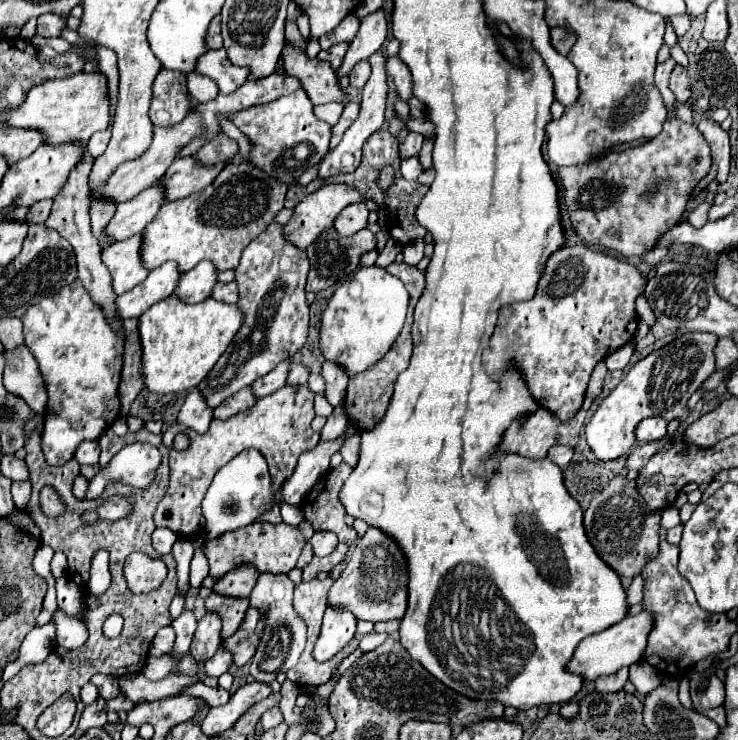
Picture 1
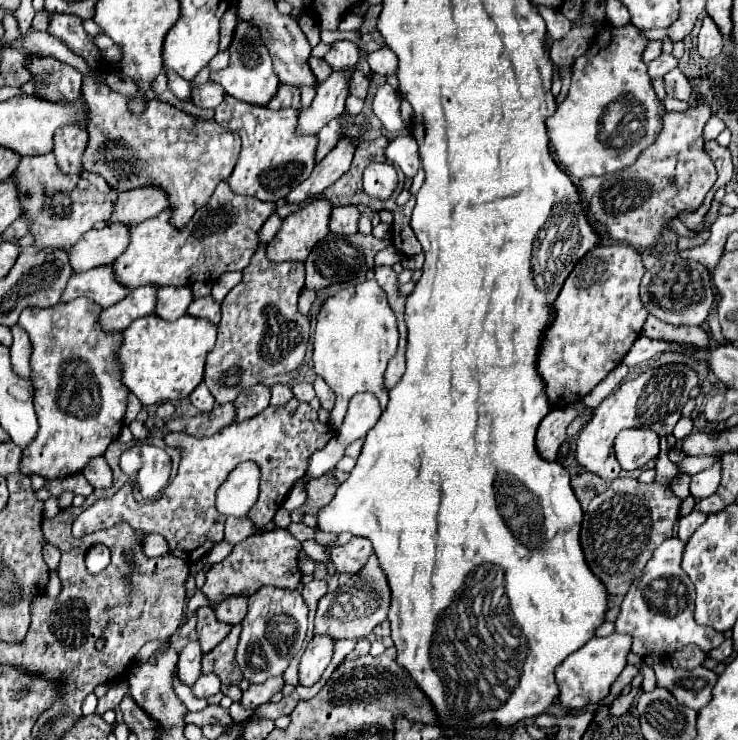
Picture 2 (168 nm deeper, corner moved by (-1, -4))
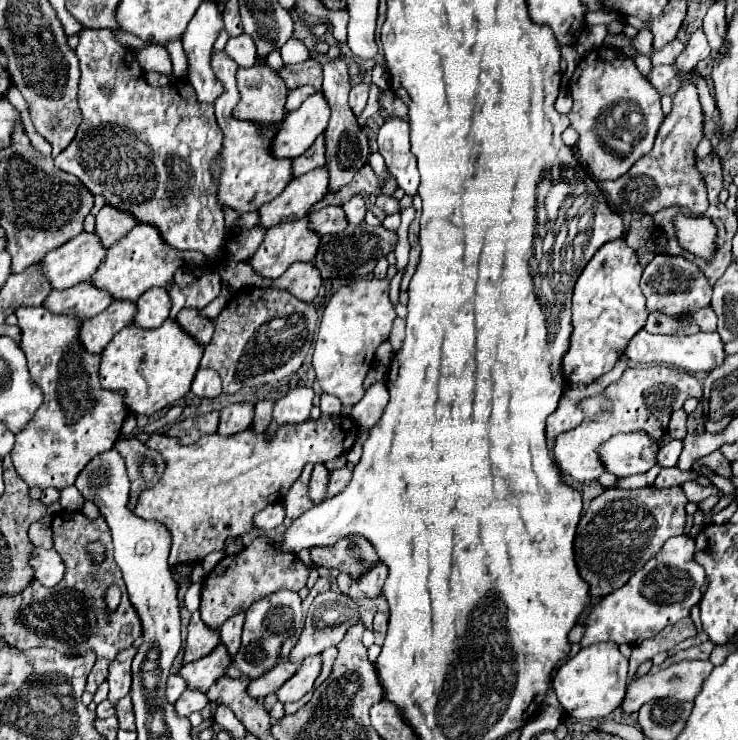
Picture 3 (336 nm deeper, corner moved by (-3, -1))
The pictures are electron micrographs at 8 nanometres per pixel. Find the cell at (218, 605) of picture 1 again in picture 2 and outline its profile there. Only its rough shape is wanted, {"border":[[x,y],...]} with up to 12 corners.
{"border":[[211,607],[197,609],[201,651],[209,653],[231,631]]}

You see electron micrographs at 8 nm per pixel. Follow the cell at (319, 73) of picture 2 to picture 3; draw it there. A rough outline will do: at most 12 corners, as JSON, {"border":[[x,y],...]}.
{"border":[[317,60],[287,66],[279,72],[289,90],[311,84],[321,88]]}

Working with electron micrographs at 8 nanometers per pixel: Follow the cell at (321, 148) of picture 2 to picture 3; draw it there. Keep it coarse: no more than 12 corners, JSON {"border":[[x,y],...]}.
{"border":[[325,134],[293,160],[293,176],[325,166]]}

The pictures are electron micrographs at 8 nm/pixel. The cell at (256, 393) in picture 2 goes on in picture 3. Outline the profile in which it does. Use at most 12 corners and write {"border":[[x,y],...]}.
{"border":[[255,404],[221,408],[219,434],[237,434],[253,422]]}

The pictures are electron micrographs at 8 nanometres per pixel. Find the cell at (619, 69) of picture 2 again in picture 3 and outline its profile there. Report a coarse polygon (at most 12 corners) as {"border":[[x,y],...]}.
{"border":[[589,52],[571,76],[573,152],[615,180],[651,152],[661,96],[633,58]]}

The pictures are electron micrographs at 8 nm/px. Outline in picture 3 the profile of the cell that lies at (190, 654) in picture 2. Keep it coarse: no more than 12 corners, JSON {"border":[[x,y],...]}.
{"border":[[179,672],[167,680],[167,700],[175,702],[185,690],[187,680]]}

